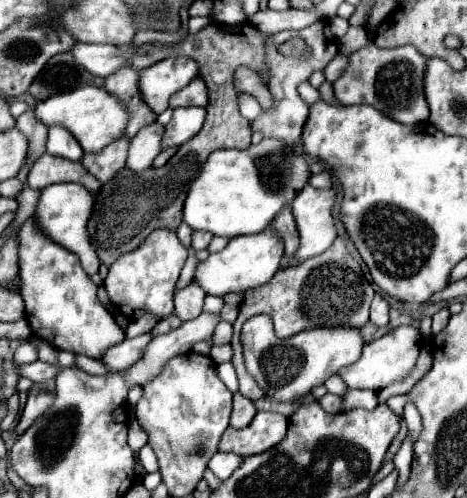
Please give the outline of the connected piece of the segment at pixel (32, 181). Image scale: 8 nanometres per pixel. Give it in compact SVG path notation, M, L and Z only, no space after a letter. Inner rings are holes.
M45 153L33 163L27 185L31 189L43 189L53 183L79 183L89 189L89 193L97 193L97 189L101 187L101 183L91 173L85 173L81 163Z

